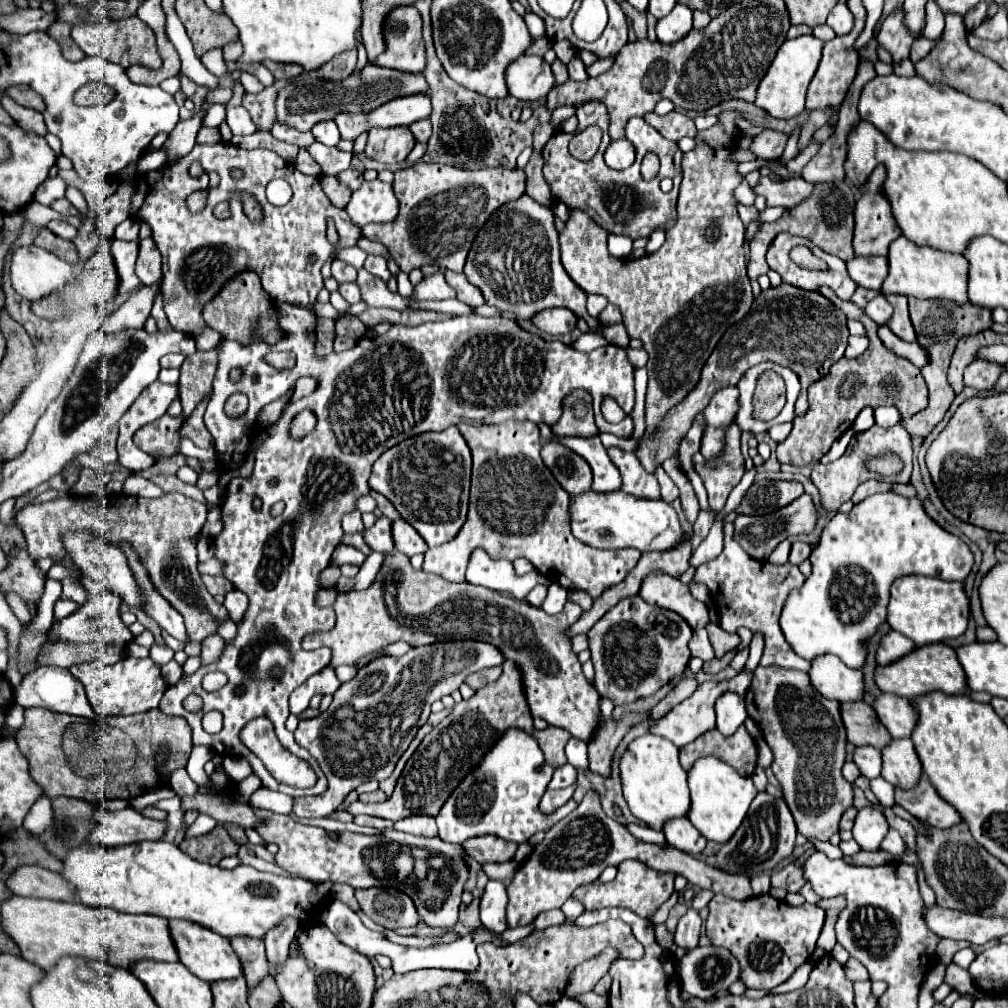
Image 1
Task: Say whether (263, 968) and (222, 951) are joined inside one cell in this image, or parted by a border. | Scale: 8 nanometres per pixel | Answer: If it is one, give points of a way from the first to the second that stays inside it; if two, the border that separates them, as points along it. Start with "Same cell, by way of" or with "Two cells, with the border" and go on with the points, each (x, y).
Two cells, with the border (230, 940), (231, 947), (233, 947), (233, 949), (235, 950), (237, 957), (239, 957), (240, 964), (243, 966), (244, 977)

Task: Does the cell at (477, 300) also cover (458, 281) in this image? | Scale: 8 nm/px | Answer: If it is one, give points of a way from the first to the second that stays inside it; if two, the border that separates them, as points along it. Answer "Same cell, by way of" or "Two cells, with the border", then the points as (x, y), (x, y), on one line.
Same cell, by way of (467, 292)

